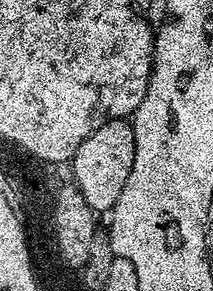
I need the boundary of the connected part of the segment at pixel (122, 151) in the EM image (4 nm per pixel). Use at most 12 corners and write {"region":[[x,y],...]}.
{"region":[[106,122],[78,146],[71,183],[111,213],[130,166],[134,130]]}

